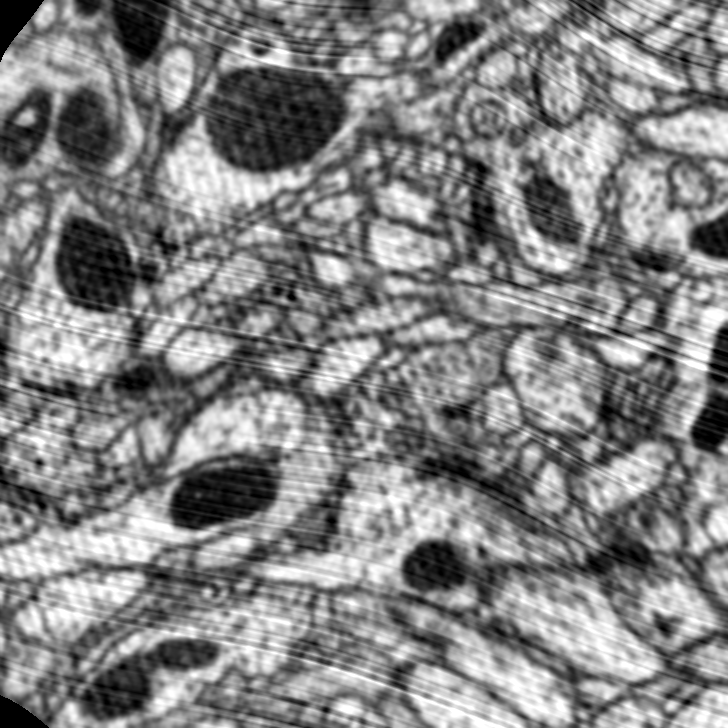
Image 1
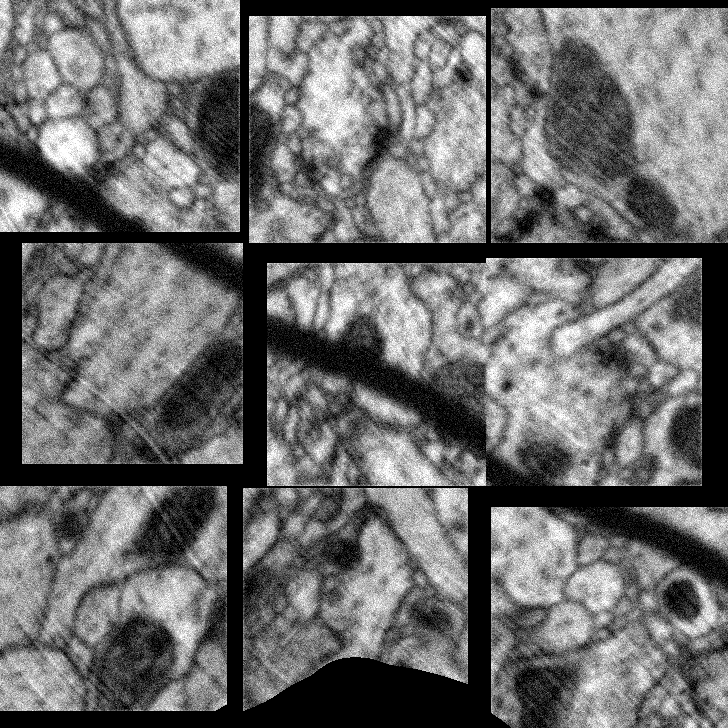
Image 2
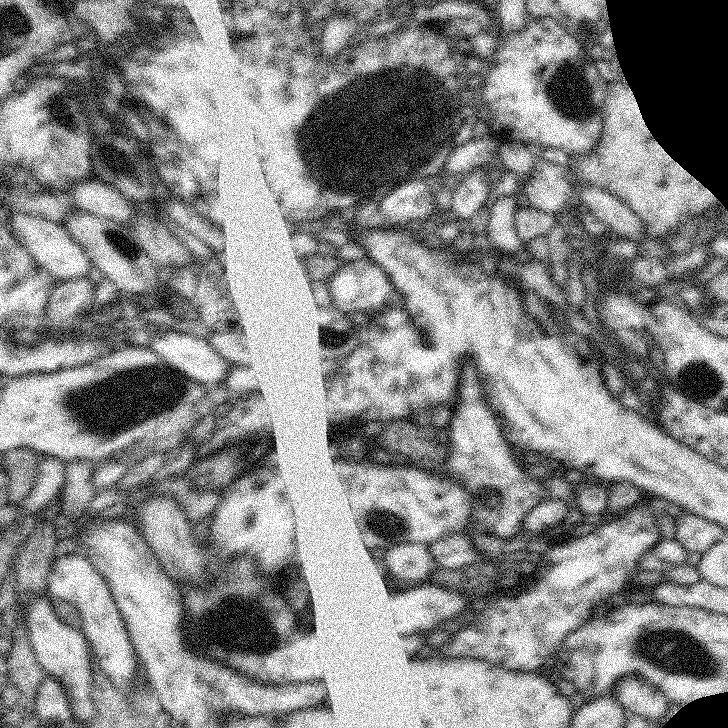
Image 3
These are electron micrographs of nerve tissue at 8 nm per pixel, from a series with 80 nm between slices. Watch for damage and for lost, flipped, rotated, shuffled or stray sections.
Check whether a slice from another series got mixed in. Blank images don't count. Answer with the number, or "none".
2

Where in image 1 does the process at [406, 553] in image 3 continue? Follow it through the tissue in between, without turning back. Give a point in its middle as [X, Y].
[550, 491]

